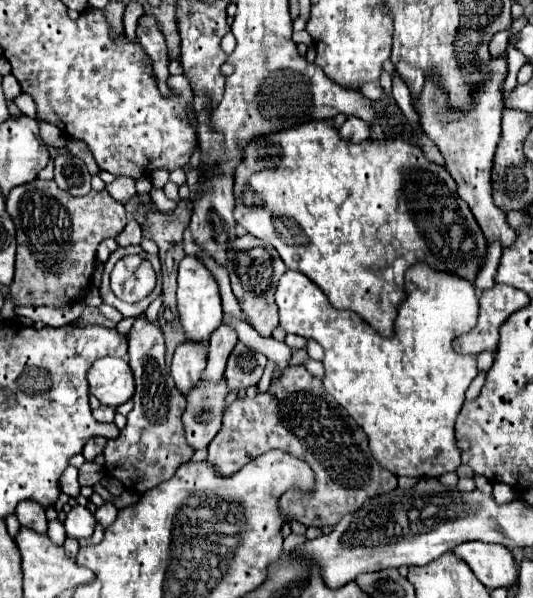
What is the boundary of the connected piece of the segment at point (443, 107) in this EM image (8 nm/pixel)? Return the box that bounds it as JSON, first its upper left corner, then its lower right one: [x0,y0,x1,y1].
[415,56,515,248]

